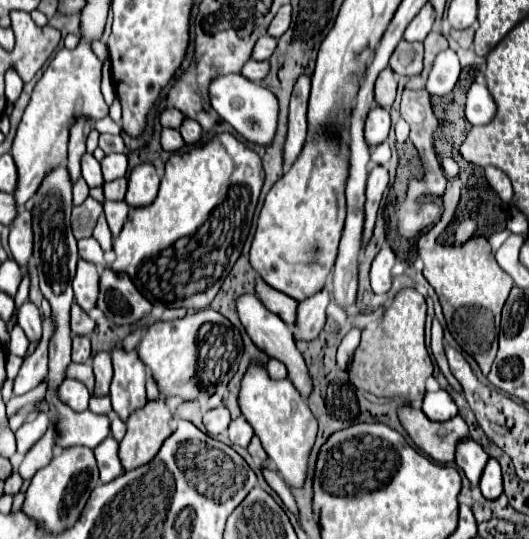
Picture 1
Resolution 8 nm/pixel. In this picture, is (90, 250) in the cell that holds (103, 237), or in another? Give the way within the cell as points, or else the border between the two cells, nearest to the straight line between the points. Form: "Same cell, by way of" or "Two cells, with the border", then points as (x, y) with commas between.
Two cells, with the border (93, 236), (94, 239), (98, 241), (100, 247), (102, 248), (105, 254), (107, 268)

